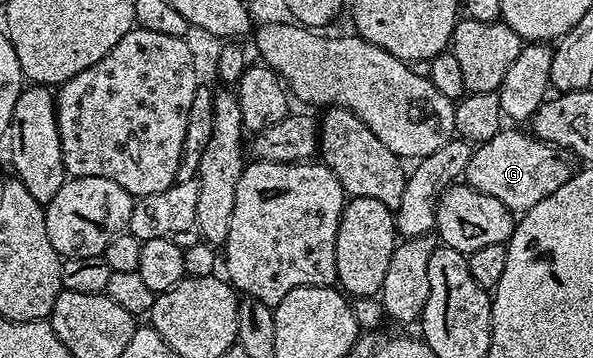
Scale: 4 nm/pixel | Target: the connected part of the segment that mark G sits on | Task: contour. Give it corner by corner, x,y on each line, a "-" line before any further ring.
503,128
491,136
491,140
480,143
471,160
467,160
463,182
483,192
483,196
495,196
508,210
524,212
535,208
539,200
547,200
551,192
563,188
563,184
573,178
575,159
570,150
542,142
528,133
520,134
517,130
520,129

